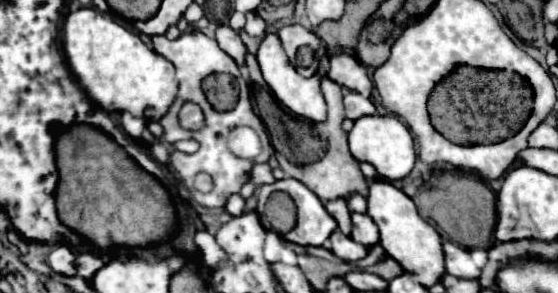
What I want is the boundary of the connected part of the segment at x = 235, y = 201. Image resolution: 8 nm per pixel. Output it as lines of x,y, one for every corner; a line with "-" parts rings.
232,194
228,204
226,204
226,210
232,214
232,216
238,216
244,212
244,198
240,194

